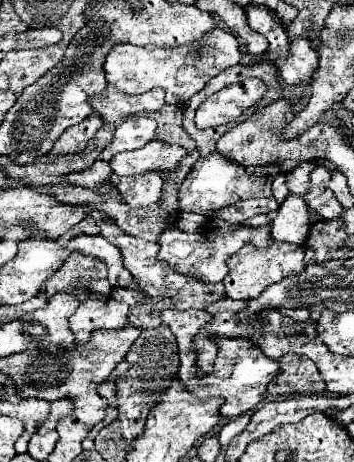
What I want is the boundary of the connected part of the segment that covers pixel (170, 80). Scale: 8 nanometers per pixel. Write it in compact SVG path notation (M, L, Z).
M215 27L207 35L203 35L203 41L177 45L169 49L135 47L129 43L117 45L107 55L105 73L107 73L107 81L125 93L145 93L149 89L161 87L165 91L165 103L181 105L189 97L199 93L211 77L215 77L217 73L221 73L231 65L237 65L239 61L241 61L241 51L237 37L231 35L229 31Z

